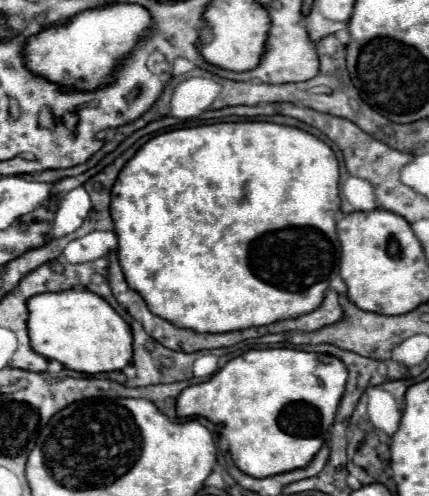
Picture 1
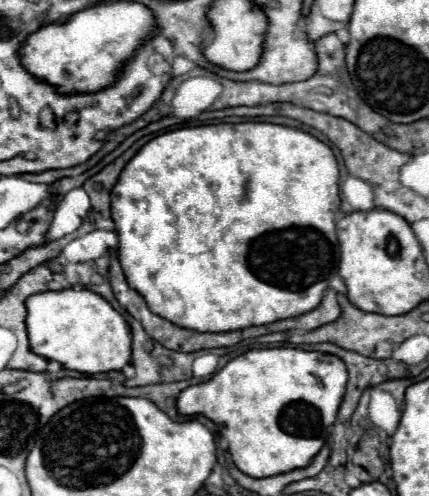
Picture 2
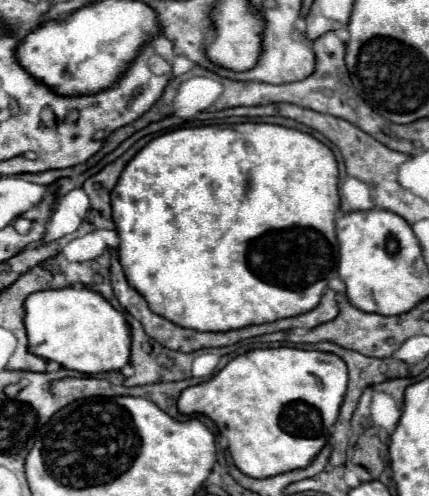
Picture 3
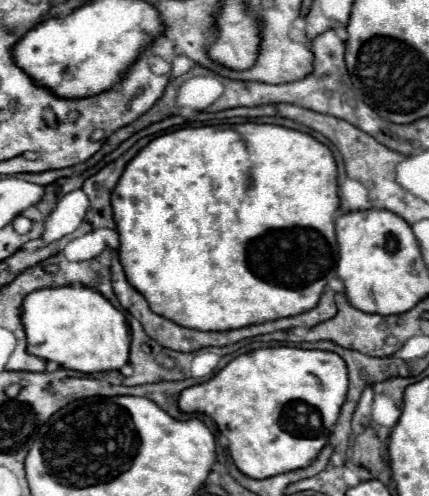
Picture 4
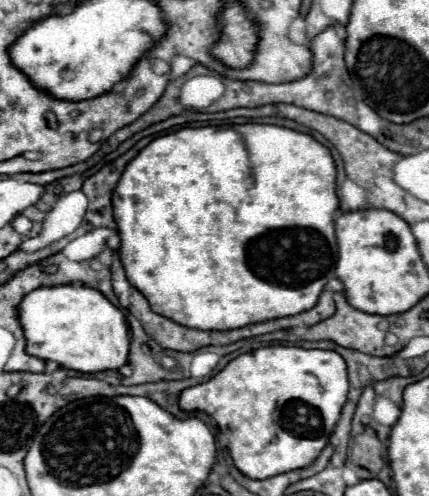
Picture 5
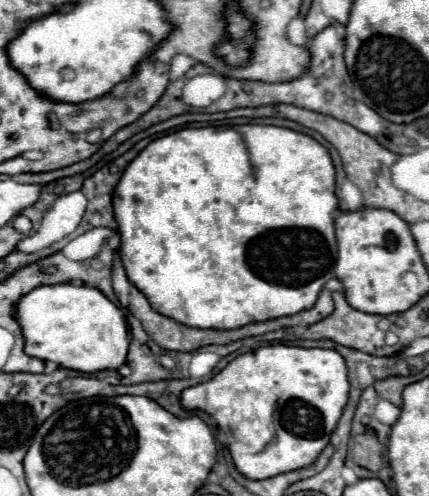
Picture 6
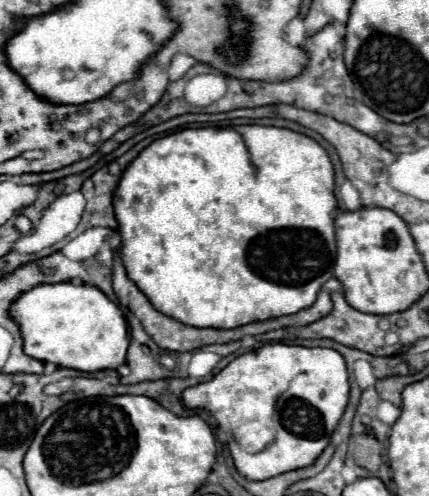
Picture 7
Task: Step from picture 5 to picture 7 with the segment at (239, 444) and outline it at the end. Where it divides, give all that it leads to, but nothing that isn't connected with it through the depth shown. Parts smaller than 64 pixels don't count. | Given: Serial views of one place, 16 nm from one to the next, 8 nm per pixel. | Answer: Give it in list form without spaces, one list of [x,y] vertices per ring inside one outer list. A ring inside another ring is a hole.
[[[266,344],[254,352],[246,352],[246,354],[240,354],[238,358],[234,358],[224,370],[220,370],[212,380],[208,382],[202,382],[202,384],[196,384],[192,388],[186,388],[184,390],[184,396],[182,396],[182,404],[190,410],[194,408],[202,408],[206,412],[210,412],[218,426],[232,436],[232,458],[234,458],[234,464],[238,468],[238,472],[248,478],[248,480],[266,480],[266,478],[272,478],[272,476],[278,476],[278,474],[284,474],[284,472],[290,472],[290,470],[296,470],[296,468],[304,468],[304,466],[310,466],[318,456],[320,452],[330,444],[330,436],[338,424],[338,420],[342,418],[344,414],[344,408],[348,404],[348,392],[350,392],[350,382],[348,382],[348,370],[346,370],[346,362],[344,358],[336,352],[336,350],[330,350],[330,348],[304,348],[304,346],[286,346],[286,344]]]

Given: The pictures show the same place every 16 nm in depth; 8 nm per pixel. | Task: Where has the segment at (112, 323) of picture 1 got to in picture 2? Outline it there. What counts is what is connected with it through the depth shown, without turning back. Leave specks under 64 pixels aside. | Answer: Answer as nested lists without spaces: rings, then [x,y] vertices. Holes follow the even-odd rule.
[[[88,288],[40,292],[26,300],[28,338],[32,352],[56,360],[68,370],[100,374],[122,370],[132,358],[132,334],[124,318],[98,294]]]

